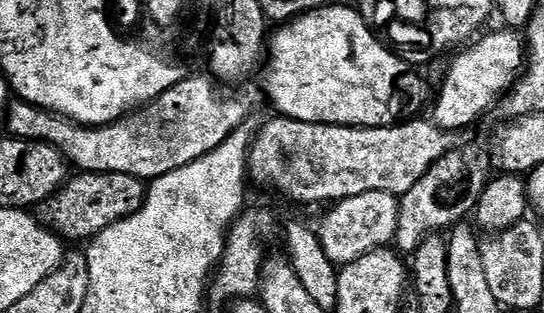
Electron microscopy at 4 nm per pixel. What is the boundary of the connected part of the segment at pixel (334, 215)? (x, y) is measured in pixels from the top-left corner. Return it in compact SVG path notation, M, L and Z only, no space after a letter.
M366 192L362 196L341 198L331 209L325 216L324 223L318 226L318 233L326 256L335 262L337 267L343 268L372 250L387 247L395 239L400 211L400 200L395 194Z

